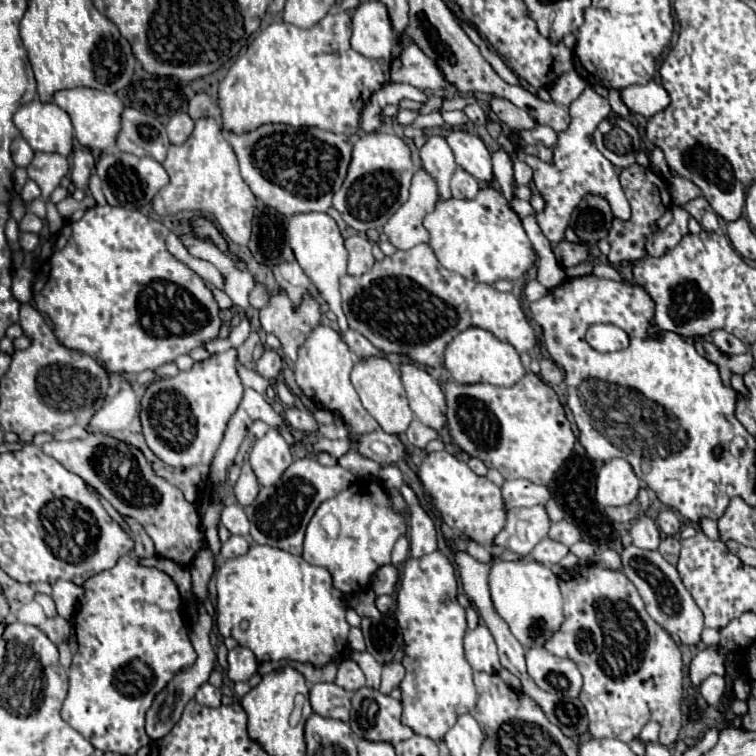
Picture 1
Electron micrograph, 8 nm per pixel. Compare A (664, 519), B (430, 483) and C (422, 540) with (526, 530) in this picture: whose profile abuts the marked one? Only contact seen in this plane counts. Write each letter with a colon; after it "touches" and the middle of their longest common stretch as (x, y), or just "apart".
A: apart
B: touches (502, 528)
C: apart

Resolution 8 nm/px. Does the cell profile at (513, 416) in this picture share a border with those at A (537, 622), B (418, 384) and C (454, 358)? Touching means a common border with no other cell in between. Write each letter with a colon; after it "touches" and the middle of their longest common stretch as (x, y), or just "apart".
A: apart
B: touches (445, 404)
C: touches (487, 382)

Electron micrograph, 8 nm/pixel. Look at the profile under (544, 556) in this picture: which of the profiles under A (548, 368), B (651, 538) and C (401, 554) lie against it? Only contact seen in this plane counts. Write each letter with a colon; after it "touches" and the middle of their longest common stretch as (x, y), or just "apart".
A: apart
B: apart
C: apart

